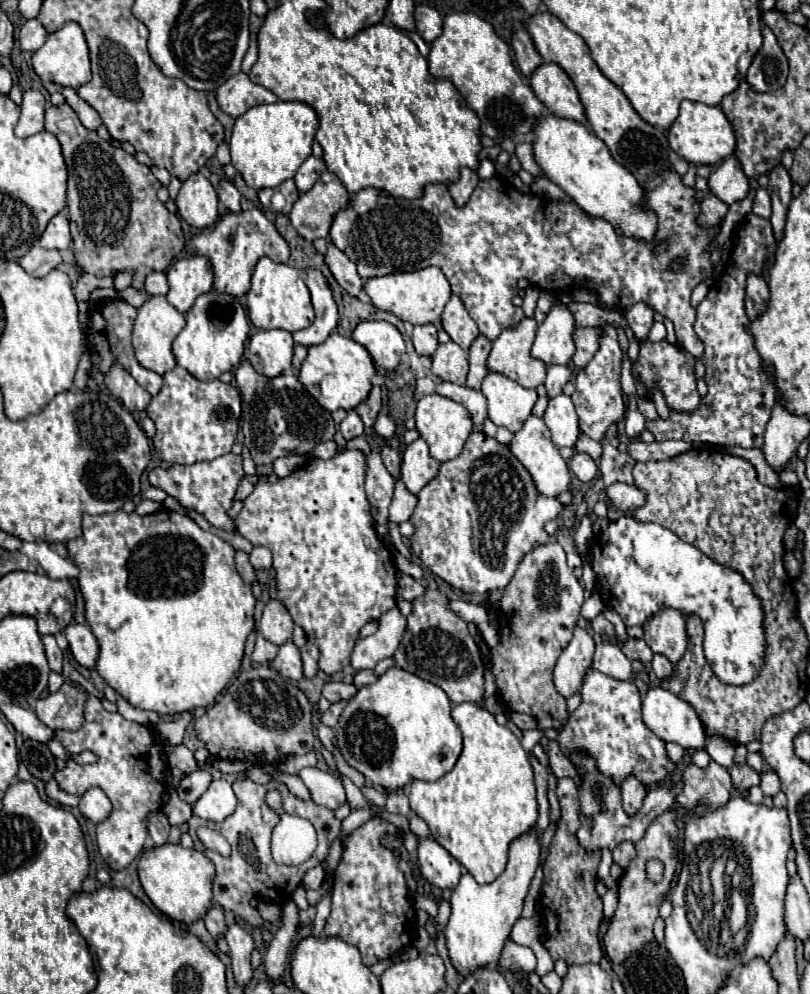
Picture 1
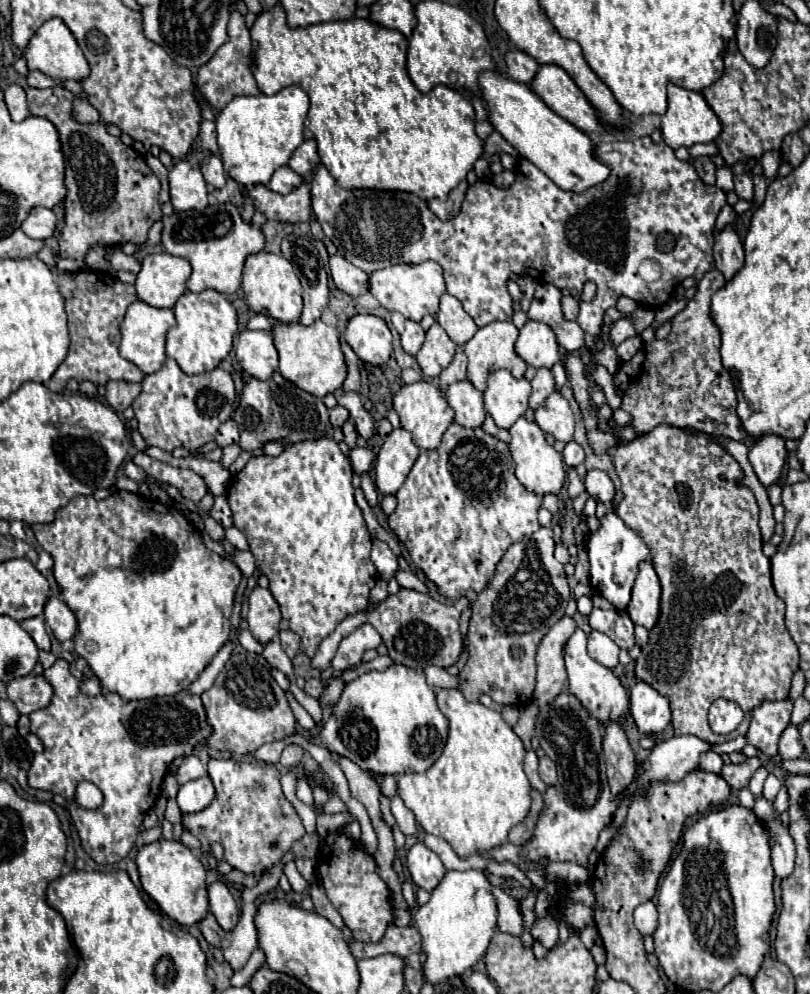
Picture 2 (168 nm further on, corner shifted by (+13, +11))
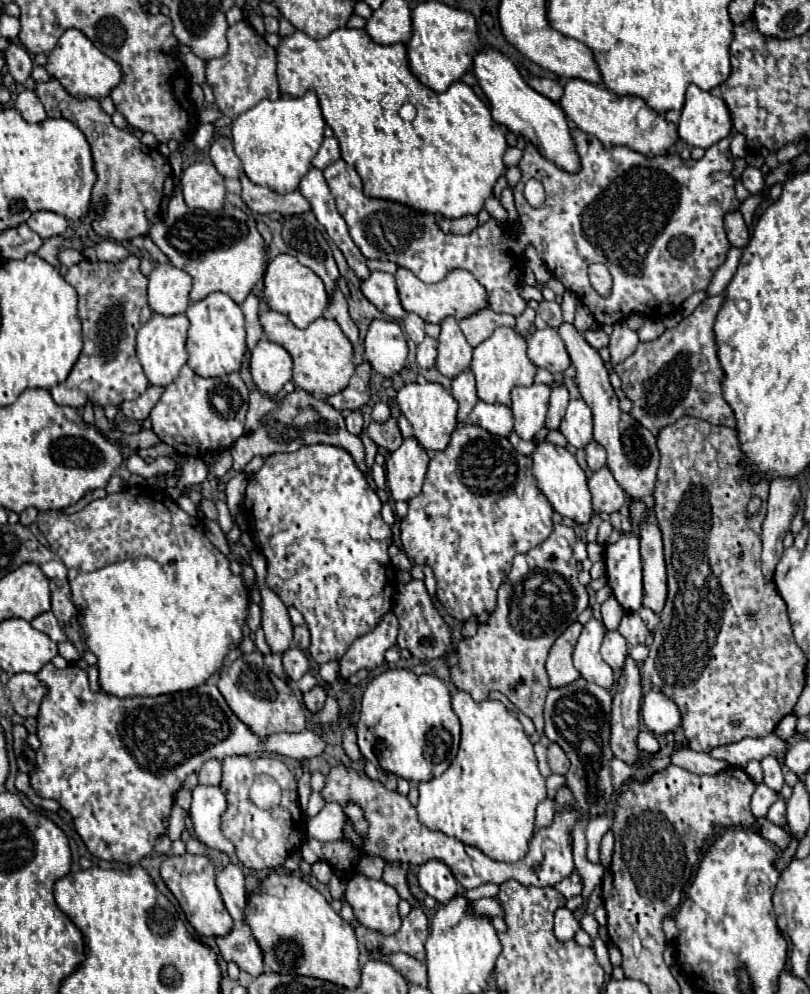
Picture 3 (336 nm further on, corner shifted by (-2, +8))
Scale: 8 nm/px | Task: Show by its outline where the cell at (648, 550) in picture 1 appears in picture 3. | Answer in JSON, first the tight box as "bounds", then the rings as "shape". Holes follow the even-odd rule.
{"bounds":[605,532,643,612],"shape":[[[625,532],[615,544],[607,544],[605,566],[607,584],[617,602],[627,612],[639,610],[643,598],[643,558],[639,552],[639,536]]]}

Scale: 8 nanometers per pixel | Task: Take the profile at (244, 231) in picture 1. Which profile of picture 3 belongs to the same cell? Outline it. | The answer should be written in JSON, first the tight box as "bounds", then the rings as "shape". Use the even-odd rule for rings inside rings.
{"bounds":[149,190,267,304],"shape":[[[177,190],[169,202],[167,216],[153,224],[149,236],[169,256],[173,266],[193,276],[193,290],[189,294],[191,302],[203,300],[211,292],[225,292],[241,304],[263,278],[267,264],[265,242],[255,228],[255,220],[235,206],[211,216],[203,210],[187,208],[181,192]]]}

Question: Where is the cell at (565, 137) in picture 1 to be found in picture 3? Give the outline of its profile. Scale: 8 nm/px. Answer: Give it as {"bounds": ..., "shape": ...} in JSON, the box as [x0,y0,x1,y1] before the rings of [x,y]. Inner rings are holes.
{"bounds":[473,48,579,172],"shape":[[[485,48],[473,58],[473,74],[479,80],[481,90],[491,102],[491,114],[497,124],[503,124],[513,134],[531,140],[547,160],[555,160],[563,172],[579,172],[579,152],[575,152],[575,140],[571,140],[571,128],[565,120],[565,112],[561,106],[543,94],[535,92],[531,86],[525,84],[517,68],[509,58],[501,52]]]}

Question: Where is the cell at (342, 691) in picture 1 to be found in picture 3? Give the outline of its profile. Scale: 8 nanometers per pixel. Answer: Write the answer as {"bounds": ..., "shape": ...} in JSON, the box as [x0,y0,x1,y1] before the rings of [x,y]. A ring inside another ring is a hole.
{"bounds":[303,686,327,714],"shape":[[[315,686],[313,690],[309,690],[305,696],[303,696],[303,704],[309,712],[317,714],[323,706],[325,706],[325,700],[327,700],[327,692],[323,690],[323,686]]]}

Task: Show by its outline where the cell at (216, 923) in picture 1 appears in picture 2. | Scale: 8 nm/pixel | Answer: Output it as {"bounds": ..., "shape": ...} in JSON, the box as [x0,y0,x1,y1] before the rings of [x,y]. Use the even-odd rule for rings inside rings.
{"bounds":[200,851,292,971],"shape":[[[288,851],[283,856],[281,862],[277,864],[274,869],[270,869],[268,873],[264,873],[264,875],[262,875],[260,883],[258,883],[256,887],[244,888],[241,893],[242,908],[240,911],[238,925],[236,925],[232,931],[224,931],[224,929],[218,925],[218,921],[212,917],[212,913],[208,913],[208,917],[206,917],[204,921],[200,921],[200,931],[202,931],[204,939],[208,941],[208,945],[210,945],[210,947],[218,947],[218,949],[222,949],[222,953],[224,953],[224,959],[230,963],[230,967],[232,967],[234,971],[240,971],[240,969],[246,965],[246,961],[250,959],[252,951],[258,947],[256,925],[254,925],[254,921],[252,921],[252,913],[256,911],[256,899],[258,899],[260,895],[269,893],[271,890],[277,887],[278,877],[281,877],[285,864],[291,860],[292,852]]]}

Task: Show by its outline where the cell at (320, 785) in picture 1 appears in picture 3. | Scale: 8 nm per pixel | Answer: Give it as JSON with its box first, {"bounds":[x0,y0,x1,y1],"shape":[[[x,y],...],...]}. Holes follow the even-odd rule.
{"bounds":[307,802,345,842],"shape":[[[329,802],[325,808],[307,820],[307,838],[315,838],[319,842],[333,842],[343,838],[345,814],[341,804]]]}

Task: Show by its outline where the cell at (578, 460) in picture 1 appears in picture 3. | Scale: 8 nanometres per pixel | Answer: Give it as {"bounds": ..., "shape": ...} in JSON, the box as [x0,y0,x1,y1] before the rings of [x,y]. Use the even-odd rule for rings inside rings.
{"bounds":[585,440,607,470],"shape":[[[595,440],[585,446],[585,454],[587,454],[587,466],[591,470],[599,470],[605,466],[605,456],[607,456],[605,448],[601,444],[597,444]]]}

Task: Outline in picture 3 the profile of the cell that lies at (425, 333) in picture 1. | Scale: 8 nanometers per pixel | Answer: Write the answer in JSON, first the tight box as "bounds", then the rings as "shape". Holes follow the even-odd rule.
{"bounds":[417,336,437,368],"shape":[[[425,336],[425,340],[417,346],[417,364],[421,368],[431,368],[435,366],[435,356],[437,356],[437,340]]]}

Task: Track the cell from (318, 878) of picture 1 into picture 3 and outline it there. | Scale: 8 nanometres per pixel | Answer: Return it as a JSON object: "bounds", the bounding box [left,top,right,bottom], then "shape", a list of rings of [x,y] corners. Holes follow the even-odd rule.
{"bounds":[311,860,333,884],"shape":[[[319,860],[319,862],[315,862],[311,868],[313,868],[313,876],[315,876],[319,882],[329,884],[329,880],[331,880],[331,876],[333,876],[331,864],[327,864],[325,860]]]}

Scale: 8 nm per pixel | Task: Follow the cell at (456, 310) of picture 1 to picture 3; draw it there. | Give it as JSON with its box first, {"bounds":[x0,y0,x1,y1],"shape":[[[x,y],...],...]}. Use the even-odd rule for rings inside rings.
{"bounds":[459,308,515,348],"shape":[[[481,308],[479,312],[459,320],[461,332],[465,334],[467,342],[475,348],[479,342],[491,336],[491,332],[499,326],[515,326],[515,316],[511,314],[497,314],[491,308]]]}

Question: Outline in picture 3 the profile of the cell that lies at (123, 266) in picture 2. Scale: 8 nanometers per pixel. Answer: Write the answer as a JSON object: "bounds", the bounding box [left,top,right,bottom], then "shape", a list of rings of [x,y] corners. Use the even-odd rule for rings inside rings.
{"bounds":[83,240,129,264],"shape":[[[103,240],[95,248],[85,248],[83,254],[87,256],[87,260],[93,260],[93,262],[113,262],[113,264],[117,264],[119,260],[125,260],[129,256],[129,250],[125,246],[121,246],[119,242]]]}

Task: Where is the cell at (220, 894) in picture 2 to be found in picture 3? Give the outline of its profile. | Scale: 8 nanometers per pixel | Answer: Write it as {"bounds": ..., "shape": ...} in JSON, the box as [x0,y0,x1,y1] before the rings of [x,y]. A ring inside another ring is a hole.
{"bounds":[217,864,247,922],"shape":[[[229,864],[227,868],[223,868],[223,872],[217,874],[217,888],[223,896],[225,908],[229,910],[231,918],[235,922],[245,920],[243,912],[247,904],[247,892],[245,892],[245,882],[243,882],[243,872],[235,864]]]}

